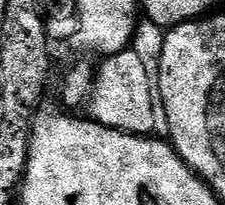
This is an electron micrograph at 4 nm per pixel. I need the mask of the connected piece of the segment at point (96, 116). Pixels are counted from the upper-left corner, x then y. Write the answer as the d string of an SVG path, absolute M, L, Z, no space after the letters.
M133 49L108 55L96 71L93 91L90 94L89 111L94 121L105 127L146 137L154 133L154 113L151 103L149 77L141 58Z

